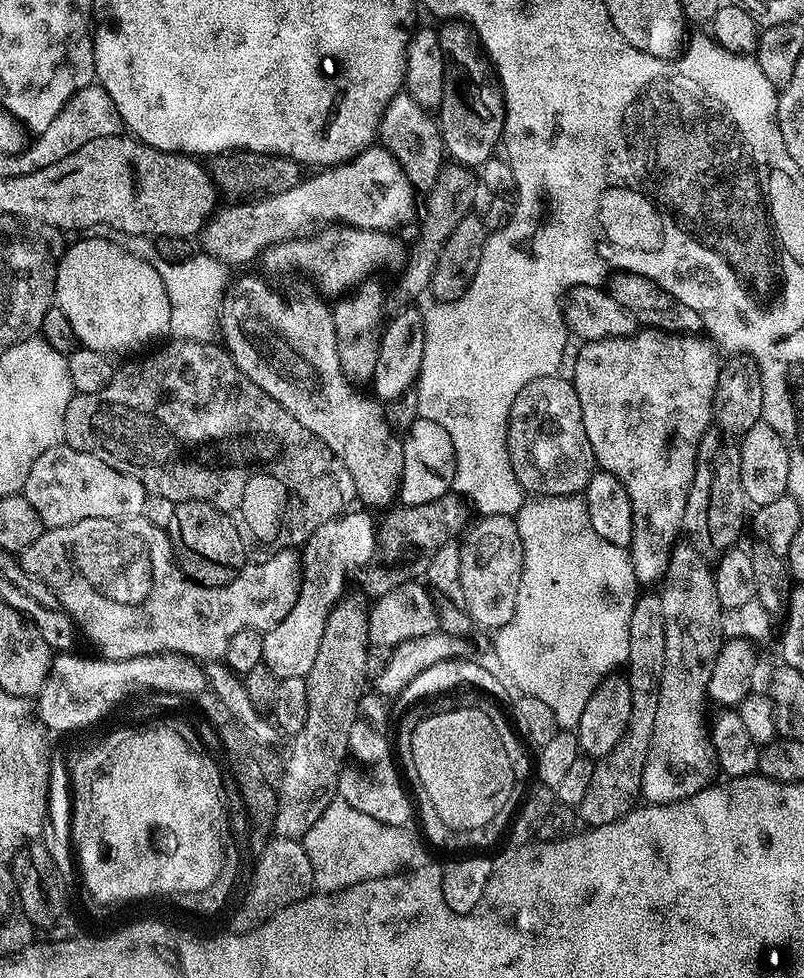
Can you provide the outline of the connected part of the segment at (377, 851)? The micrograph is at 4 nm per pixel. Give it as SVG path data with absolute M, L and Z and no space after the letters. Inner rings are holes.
M337 799L302 837L314 870L314 885L321 893L343 892L374 878L401 871L412 852L407 831L383 824Z

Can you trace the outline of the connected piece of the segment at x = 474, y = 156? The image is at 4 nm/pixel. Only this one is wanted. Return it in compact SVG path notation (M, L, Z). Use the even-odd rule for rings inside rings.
M448 22L439 29L440 44L448 44L452 48L452 56L472 72L472 80L476 80L476 88L468 88L468 96L476 96L476 108L472 112L456 112L452 108L452 120L448 120L448 108L438 109L438 119L440 121L440 133L444 139L444 151L457 164L476 170L479 169L487 160L493 159L495 150L501 143L504 135L504 93L492 92L488 88L488 78L493 75L492 65L486 60L482 64L480 61L485 59L484 53L476 56L468 44L474 40L468 40L468 33L471 28L460 22ZM444 28L444 29L443 29Z

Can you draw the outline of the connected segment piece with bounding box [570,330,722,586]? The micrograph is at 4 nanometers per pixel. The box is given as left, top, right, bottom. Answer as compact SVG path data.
M644 330L639 334L622 336L619 340L590 340L581 347L578 354L578 362L574 366L574 374L571 376L572 384L578 394L578 402L582 402L582 418L586 426L586 438L590 438L590 446L596 455L596 463L603 471L614 474L622 486L626 486L626 494L630 494L630 506L634 510L634 534L630 545L630 555L637 585L656 586L661 583L668 569L672 548L681 539L684 527L684 515L686 514L686 502L688 491L694 478L696 469L696 451L700 448L700 439L713 427L712 403L718 386L718 374L722 363L721 353L717 345L711 339L699 340L692 334L673 334L659 330Z

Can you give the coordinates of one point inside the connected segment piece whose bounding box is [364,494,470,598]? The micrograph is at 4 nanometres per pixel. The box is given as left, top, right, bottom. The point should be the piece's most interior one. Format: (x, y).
(410, 535)

